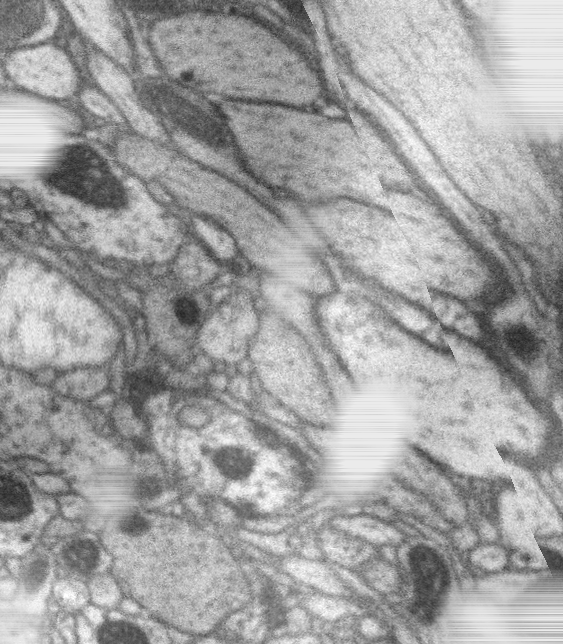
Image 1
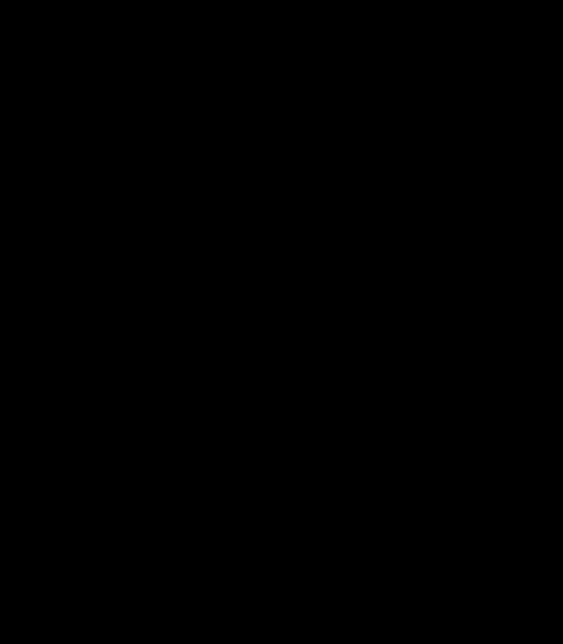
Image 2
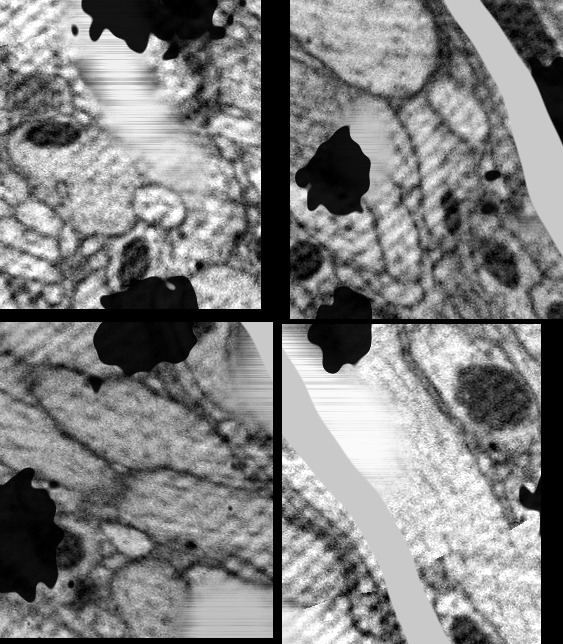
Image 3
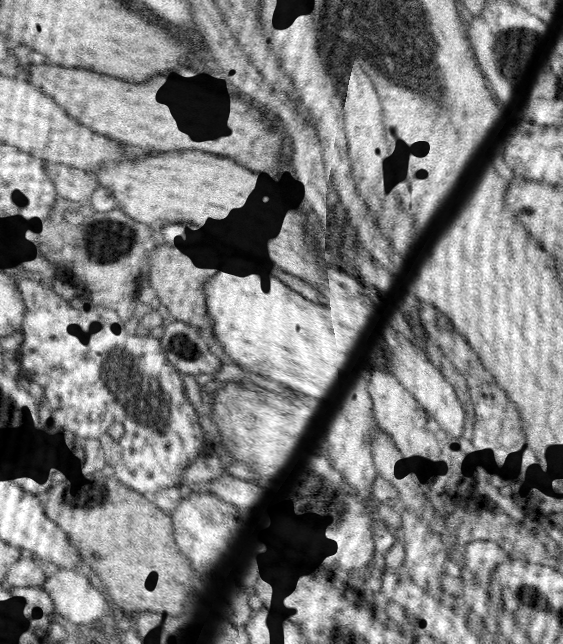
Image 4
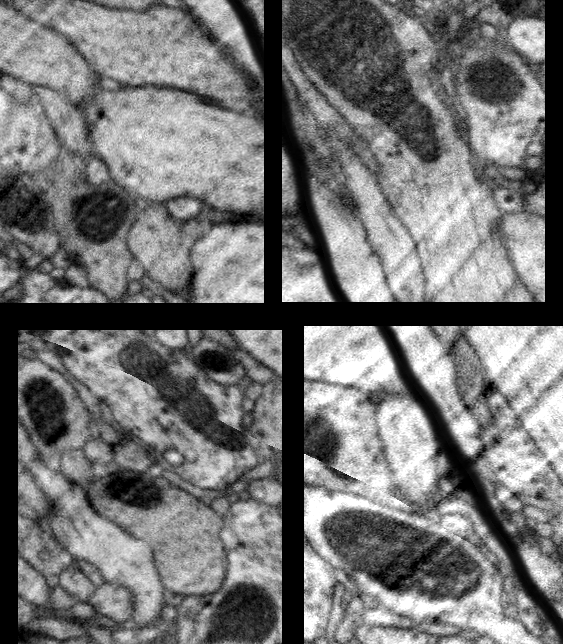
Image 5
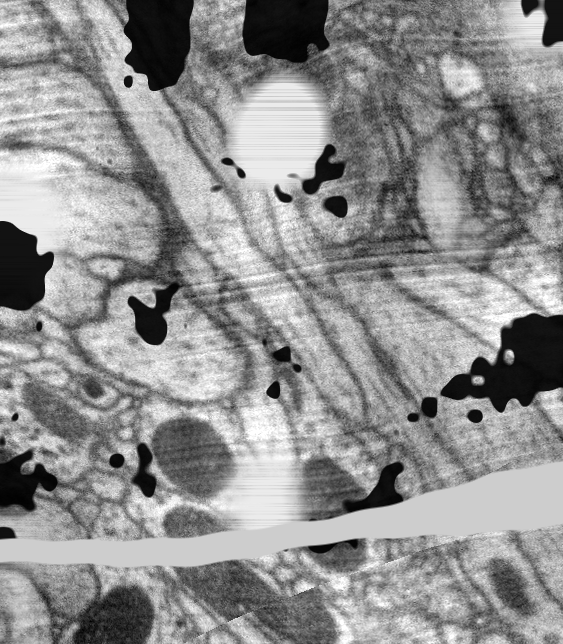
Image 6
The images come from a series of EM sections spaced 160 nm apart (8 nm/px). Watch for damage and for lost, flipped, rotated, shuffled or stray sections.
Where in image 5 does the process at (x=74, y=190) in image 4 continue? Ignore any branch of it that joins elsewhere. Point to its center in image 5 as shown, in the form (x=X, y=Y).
(x=68, y=123)

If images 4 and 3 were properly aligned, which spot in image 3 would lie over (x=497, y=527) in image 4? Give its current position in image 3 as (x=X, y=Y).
(x=513, y=235)

